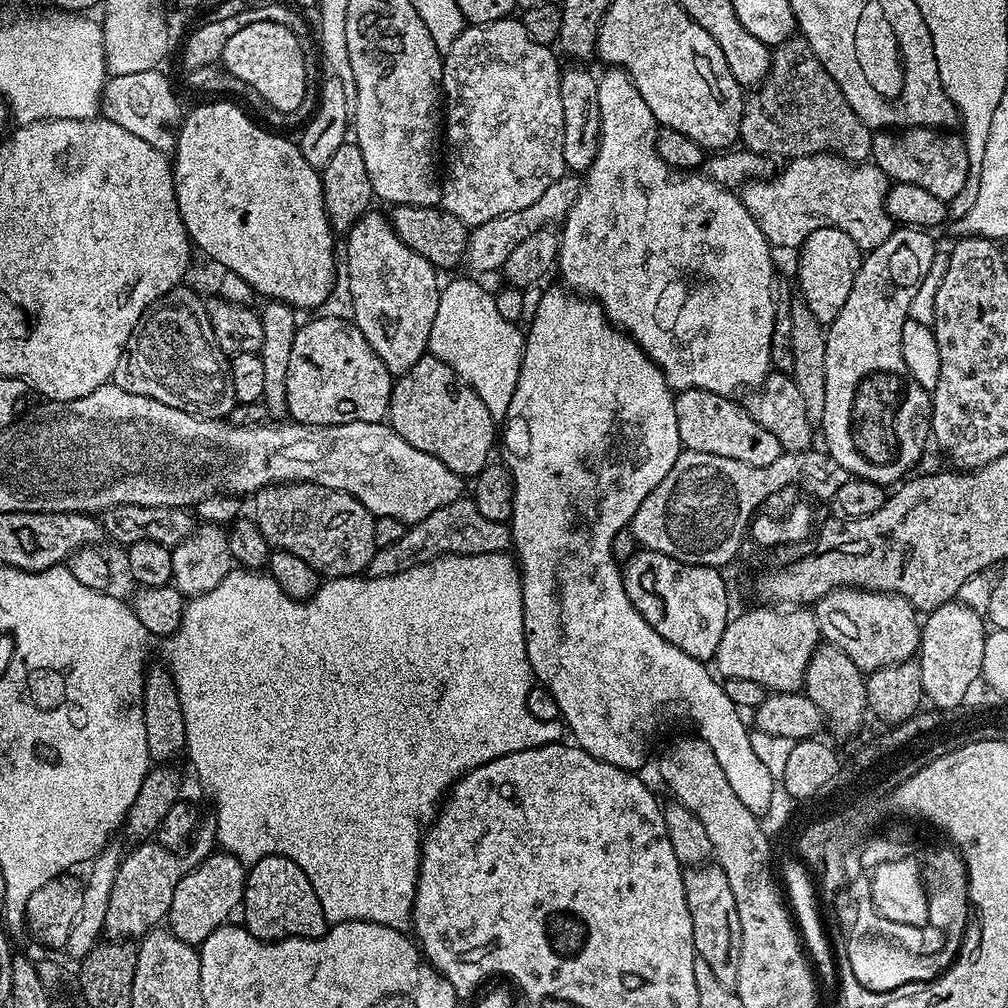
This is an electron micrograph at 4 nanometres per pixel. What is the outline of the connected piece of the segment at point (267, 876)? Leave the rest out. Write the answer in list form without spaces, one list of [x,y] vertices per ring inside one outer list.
[[[267,856],[247,869],[243,912],[243,927],[254,934],[254,938],[269,942],[290,938],[316,940],[325,936],[330,927],[322,914],[322,902],[318,902],[318,894],[314,894],[314,886],[310,886],[310,878],[306,878],[304,871],[285,856]]]

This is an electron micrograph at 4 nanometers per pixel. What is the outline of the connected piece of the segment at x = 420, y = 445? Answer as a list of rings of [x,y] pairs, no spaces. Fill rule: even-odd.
[[[431,354],[418,358],[410,370],[395,377],[386,420],[414,450],[434,454],[462,478],[474,478],[490,463],[492,443],[498,440],[498,422],[482,398],[460,381],[446,362]]]

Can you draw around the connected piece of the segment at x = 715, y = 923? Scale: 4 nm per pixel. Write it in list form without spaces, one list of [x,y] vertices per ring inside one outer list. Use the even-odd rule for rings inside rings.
[[[715,862],[692,866],[685,871],[684,889],[690,922],[694,926],[694,946],[698,959],[710,966],[711,972],[718,977],[718,982],[722,982],[722,986],[735,989],[738,982],[742,926],[738,922],[738,910],[728,876]]]

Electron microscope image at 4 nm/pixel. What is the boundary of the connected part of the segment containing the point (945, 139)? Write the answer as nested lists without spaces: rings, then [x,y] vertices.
[[[905,128],[880,130],[872,137],[871,163],[881,168],[889,181],[922,186],[934,198],[949,202],[966,186],[968,155],[963,139],[948,130],[935,128]]]

